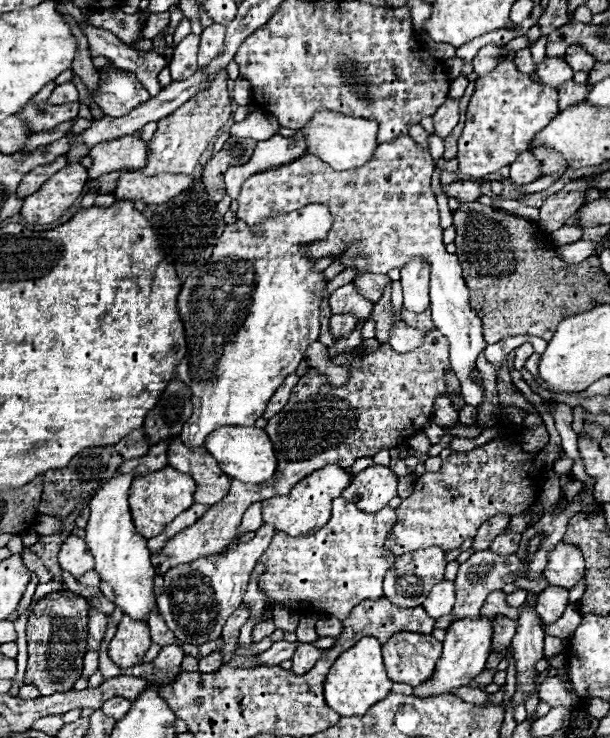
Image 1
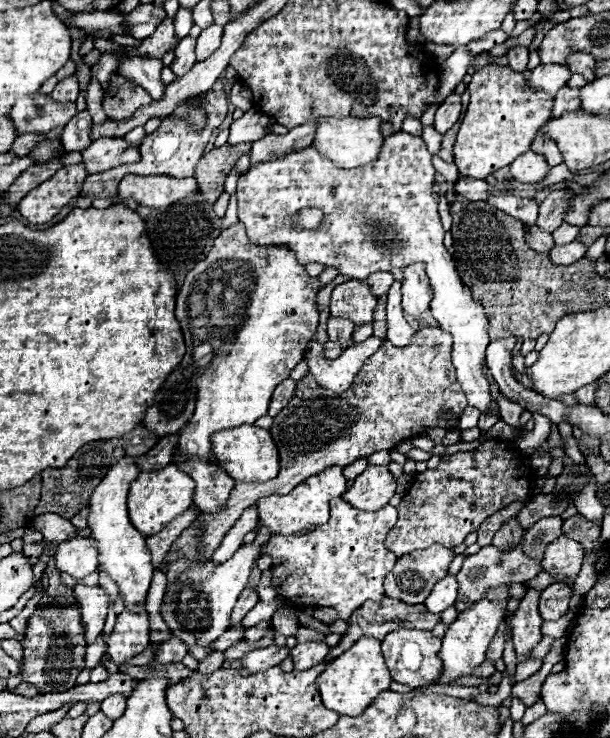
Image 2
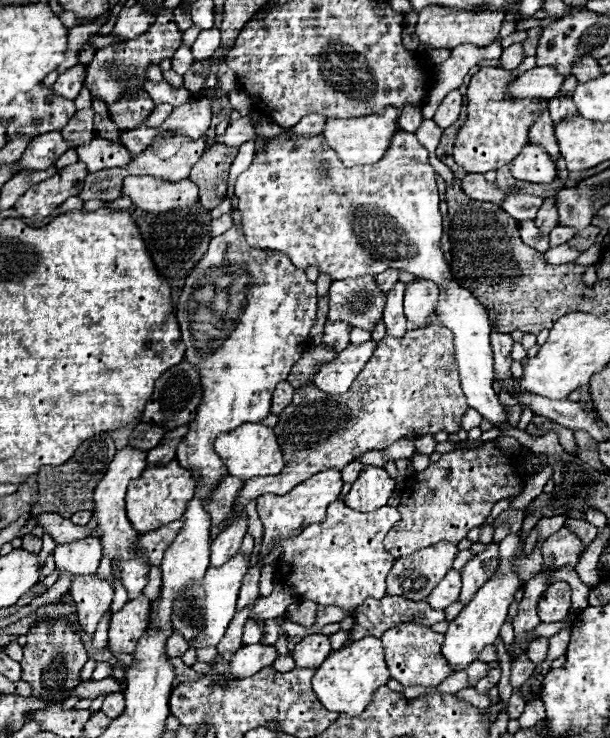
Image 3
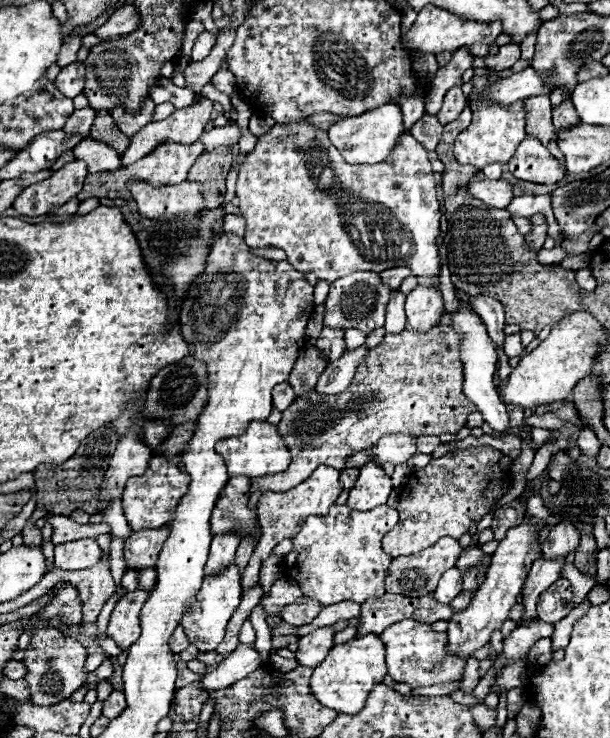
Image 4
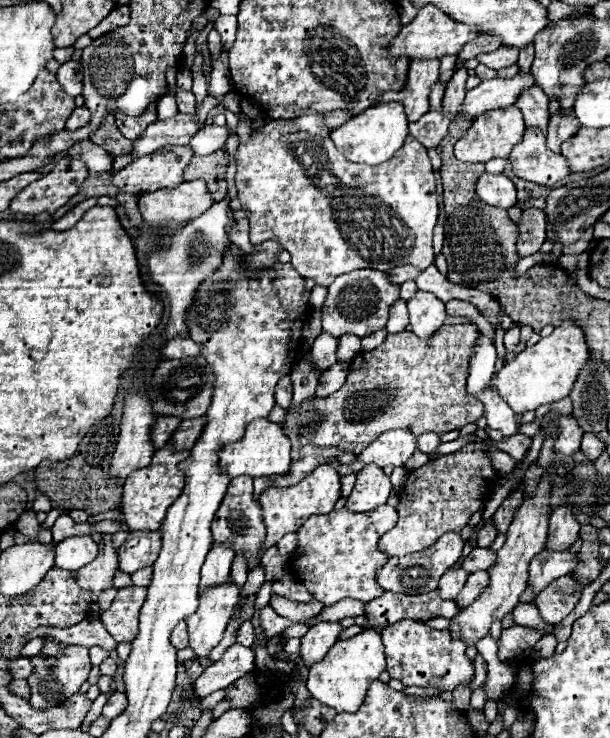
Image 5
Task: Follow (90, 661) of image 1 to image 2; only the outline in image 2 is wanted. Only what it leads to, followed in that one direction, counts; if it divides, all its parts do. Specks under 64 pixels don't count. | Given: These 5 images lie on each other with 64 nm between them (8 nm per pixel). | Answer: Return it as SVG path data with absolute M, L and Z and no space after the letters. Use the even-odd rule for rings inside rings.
M100 636L100 638L98 638L96 642L92 642L92 644L88 646L88 650L86 650L86 668L88 668L88 670L96 668L96 666L100 664L102 654L106 654L106 644L104 644L104 640L102 640L102 636Z

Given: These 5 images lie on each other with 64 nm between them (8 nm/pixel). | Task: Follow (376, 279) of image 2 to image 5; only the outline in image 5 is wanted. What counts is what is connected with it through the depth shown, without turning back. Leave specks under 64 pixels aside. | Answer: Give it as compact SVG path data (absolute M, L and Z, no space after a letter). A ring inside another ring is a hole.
M396 266L388 272L388 280L392 284L402 284L406 280L416 280L420 274L420 270L416 270L414 266Z

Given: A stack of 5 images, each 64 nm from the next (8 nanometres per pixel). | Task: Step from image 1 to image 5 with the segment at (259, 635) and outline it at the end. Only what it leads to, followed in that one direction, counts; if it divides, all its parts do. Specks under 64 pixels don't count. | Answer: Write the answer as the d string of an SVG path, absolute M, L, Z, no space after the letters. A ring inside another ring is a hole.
M250 620L242 622L242 626L238 630L238 636L236 636L236 642L242 644L242 646L252 646L252 642L254 642L254 628L252 628Z

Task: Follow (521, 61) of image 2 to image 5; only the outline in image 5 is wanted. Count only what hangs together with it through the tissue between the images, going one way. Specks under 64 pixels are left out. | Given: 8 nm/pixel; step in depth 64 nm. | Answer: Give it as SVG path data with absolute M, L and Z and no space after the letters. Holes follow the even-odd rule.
M504 46L504 48L498 48L490 54L480 54L478 62L488 66L488 68L502 70L502 68L508 68L508 66L518 62L518 50L514 50L512 46Z

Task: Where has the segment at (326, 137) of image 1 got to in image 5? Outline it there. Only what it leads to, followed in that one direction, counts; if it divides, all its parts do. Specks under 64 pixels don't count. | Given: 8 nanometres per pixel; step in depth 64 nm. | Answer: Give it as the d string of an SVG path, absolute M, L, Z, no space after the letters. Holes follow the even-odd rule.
M386 102L380 106L372 106L332 130L332 142L350 162L372 164L372 166L390 160L396 154L396 150L402 148L406 136L408 136L408 122L406 122L402 104L398 102Z

